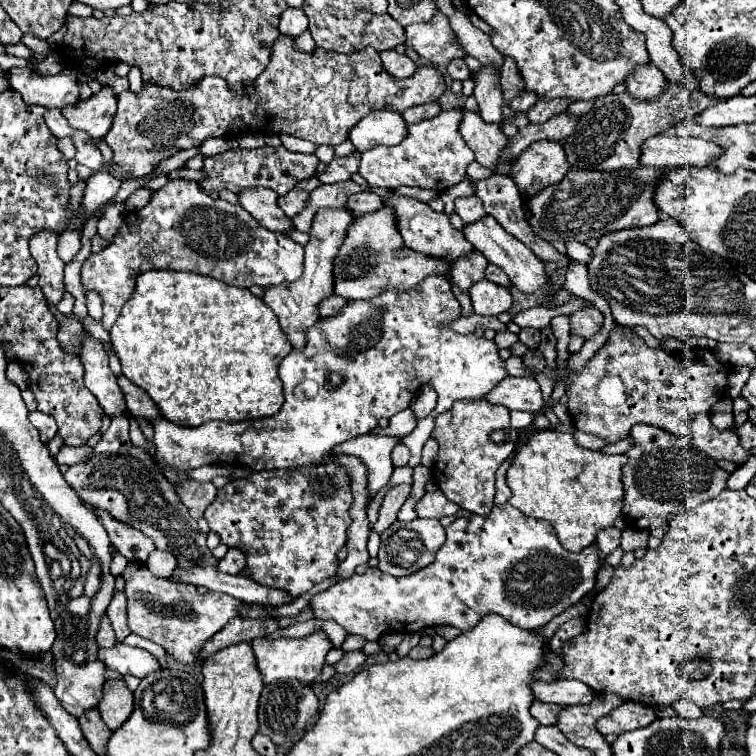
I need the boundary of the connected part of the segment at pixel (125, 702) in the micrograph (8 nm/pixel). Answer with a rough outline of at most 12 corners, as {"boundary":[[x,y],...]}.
{"boundary":[[122,678],[106,680],[98,712],[110,730],[122,726],[134,696]]}

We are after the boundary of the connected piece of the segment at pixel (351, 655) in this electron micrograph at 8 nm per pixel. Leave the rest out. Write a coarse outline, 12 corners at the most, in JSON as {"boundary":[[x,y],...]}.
{"boundary":[[362,650],[344,652],[344,658],[336,662],[338,674],[352,674],[364,662]]}

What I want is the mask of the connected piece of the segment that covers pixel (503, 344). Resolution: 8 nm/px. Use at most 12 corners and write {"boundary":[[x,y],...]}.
{"boundary":[[498,330],[496,346],[508,348],[518,342],[518,336],[508,330]]}

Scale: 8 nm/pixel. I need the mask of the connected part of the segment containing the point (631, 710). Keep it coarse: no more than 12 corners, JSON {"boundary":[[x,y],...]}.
{"boundary":[[624,702],[596,722],[600,734],[624,734],[656,720],[652,706]]}

